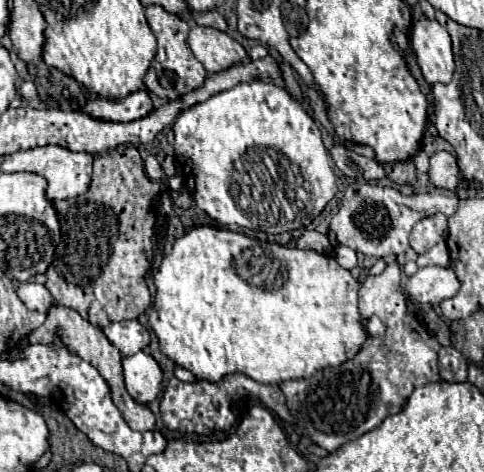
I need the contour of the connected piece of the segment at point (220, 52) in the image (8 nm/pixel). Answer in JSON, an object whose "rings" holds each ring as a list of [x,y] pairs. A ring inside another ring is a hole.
{"rings":[[[193,25],[189,33],[189,47],[193,55],[203,63],[209,75],[221,73],[237,63],[249,61],[241,43],[213,27]]]}

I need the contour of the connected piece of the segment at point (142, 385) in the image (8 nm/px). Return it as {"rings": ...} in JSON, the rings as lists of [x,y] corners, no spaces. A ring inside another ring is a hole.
{"rings":[[[139,351],[131,357],[125,357],[123,371],[125,387],[135,401],[147,405],[159,397],[163,389],[163,371],[149,353]]]}

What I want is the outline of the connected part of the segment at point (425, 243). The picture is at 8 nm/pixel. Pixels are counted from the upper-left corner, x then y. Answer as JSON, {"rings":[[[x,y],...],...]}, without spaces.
{"rings":[[[435,213],[433,217],[421,219],[413,227],[409,235],[409,243],[421,255],[429,251],[433,245],[437,245],[445,237],[445,233],[447,233],[447,217],[443,213]]]}

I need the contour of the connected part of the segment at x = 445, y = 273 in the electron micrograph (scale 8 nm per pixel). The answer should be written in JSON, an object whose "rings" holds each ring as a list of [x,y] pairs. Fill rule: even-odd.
{"rings":[[[427,265],[421,267],[407,281],[407,293],[415,303],[441,303],[457,293],[461,283],[449,267]]]}

